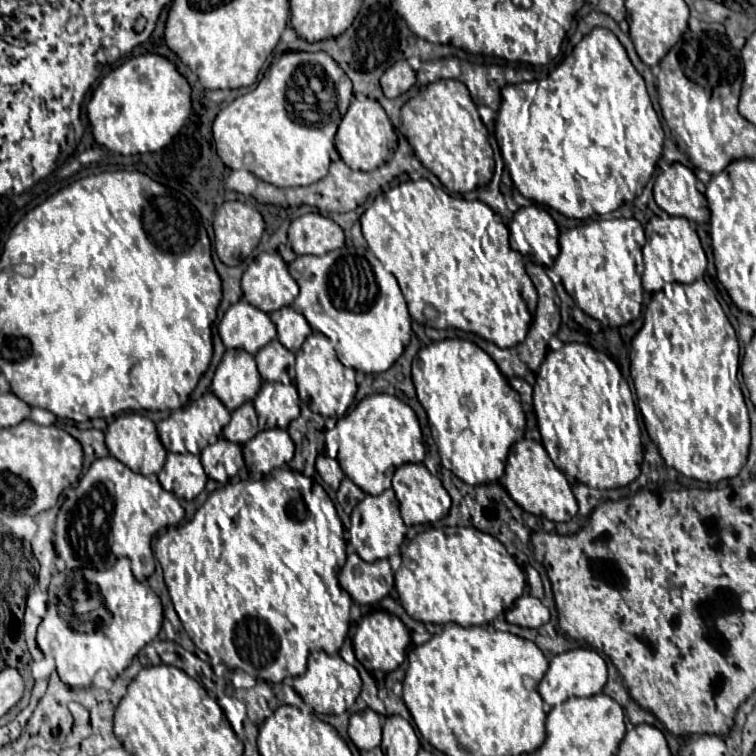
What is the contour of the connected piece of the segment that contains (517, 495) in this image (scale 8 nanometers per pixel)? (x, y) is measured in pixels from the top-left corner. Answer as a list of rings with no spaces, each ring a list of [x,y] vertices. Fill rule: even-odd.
[[[529,438],[519,440],[507,458],[503,486],[509,492],[509,496],[529,514],[543,516],[553,522],[567,522],[577,514],[577,500],[571,492],[571,486],[561,470],[555,468],[545,448]]]

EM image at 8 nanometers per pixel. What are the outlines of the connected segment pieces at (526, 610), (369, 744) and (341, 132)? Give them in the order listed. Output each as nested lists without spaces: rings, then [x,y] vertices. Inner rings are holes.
[[[523,594],[505,612],[505,620],[509,624],[521,626],[521,628],[539,628],[549,622],[549,610],[541,604],[541,600],[529,596],[529,594]]]
[[[363,710],[349,720],[349,738],[359,750],[373,750],[381,744],[381,720],[373,710]]]
[[[353,98],[335,136],[335,148],[341,160],[353,170],[375,170],[390,158],[391,147],[395,147],[396,143],[395,128],[391,126],[381,104],[371,98]]]

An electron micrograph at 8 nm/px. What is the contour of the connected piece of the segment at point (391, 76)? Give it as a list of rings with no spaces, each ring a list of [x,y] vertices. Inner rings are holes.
[[[401,60],[385,70],[381,76],[381,88],[387,98],[397,98],[403,92],[407,92],[415,84],[415,72],[407,64],[407,60]]]

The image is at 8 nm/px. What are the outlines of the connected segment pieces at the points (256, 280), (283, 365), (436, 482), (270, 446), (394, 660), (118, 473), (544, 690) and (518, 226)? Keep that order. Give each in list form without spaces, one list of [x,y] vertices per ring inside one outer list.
[[[261,252],[247,266],[241,280],[243,298],[263,312],[291,306],[299,294],[299,286],[287,270],[285,260],[275,252]]]
[[[273,340],[255,354],[255,362],[257,362],[259,374],[265,382],[269,382],[269,380],[281,382],[283,376],[291,368],[293,352],[289,352],[279,340]]]
[[[403,464],[401,468],[397,468],[393,476],[393,490],[401,504],[401,516],[407,526],[435,524],[441,518],[445,518],[451,508],[449,492],[443,488],[441,480],[433,476],[423,464]]]
[[[271,428],[259,432],[242,450],[246,465],[265,476],[291,462],[295,446],[285,430]]]
[[[375,610],[375,612],[363,616],[363,620],[357,626],[357,632],[353,636],[355,656],[369,672],[375,672],[375,670],[393,672],[405,660],[409,642],[411,642],[411,636],[409,636],[409,630],[405,628],[405,624],[397,616],[383,612],[383,610]]]
[[[113,456],[95,460],[73,492],[75,496],[63,502],[55,520],[53,546],[57,556],[65,560],[69,570],[105,570],[119,558],[129,558],[133,576],[145,582],[155,572],[151,538],[159,528],[177,525],[185,516],[177,496],[163,490],[157,478],[151,482],[147,476],[131,472]]]
[[[577,648],[577,650],[569,650],[563,654],[557,654],[551,664],[547,674],[543,676],[543,680],[537,686],[537,692],[541,694],[543,702],[549,706],[561,704],[567,698],[587,698],[593,694],[599,694],[605,686],[607,680],[607,666],[605,660],[595,652],[595,650],[587,650],[587,648]]]
[[[535,205],[519,208],[508,228],[509,243],[513,250],[523,256],[529,253],[536,264],[547,268],[553,266],[559,254],[559,228],[547,210]]]

